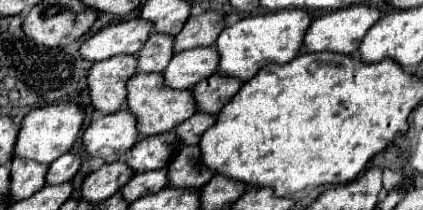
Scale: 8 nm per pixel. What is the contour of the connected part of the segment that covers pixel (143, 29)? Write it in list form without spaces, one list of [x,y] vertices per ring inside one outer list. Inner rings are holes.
[[[140,17],[122,23],[112,23],[90,35],[80,45],[80,55],[86,61],[106,61],[120,53],[132,55],[140,49],[142,41],[146,41],[146,35],[150,33],[150,21]]]

